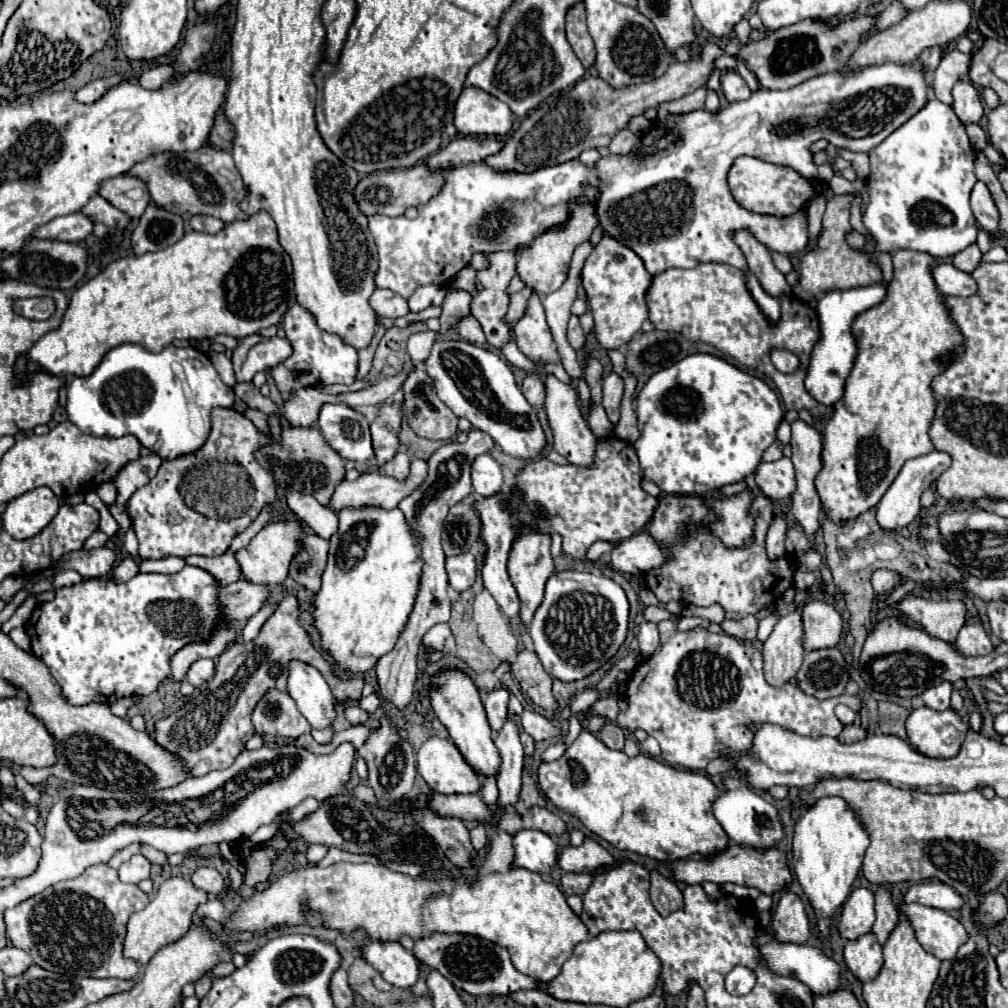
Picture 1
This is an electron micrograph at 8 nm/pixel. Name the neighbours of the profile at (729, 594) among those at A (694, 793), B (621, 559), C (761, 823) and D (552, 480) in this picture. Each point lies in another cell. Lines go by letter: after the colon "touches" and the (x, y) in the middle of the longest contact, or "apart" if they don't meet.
A: apart
B: touches (662, 547)
C: apart
D: touches (653, 513)

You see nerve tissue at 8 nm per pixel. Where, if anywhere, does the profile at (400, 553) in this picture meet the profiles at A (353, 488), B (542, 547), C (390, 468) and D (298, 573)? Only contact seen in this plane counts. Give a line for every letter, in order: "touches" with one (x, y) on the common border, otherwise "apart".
A: touches (367, 505)
B: apart
C: apart
D: touches (325, 567)

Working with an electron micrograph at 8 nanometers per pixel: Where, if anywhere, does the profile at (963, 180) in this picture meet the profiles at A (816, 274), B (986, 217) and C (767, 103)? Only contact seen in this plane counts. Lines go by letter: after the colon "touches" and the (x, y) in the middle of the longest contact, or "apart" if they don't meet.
A: touches (856, 248)
B: touches (970, 204)
C: touches (901, 125)

